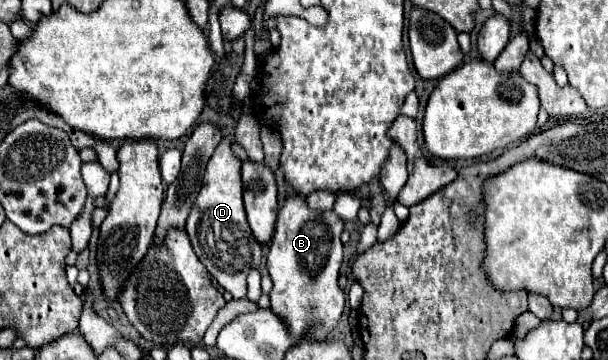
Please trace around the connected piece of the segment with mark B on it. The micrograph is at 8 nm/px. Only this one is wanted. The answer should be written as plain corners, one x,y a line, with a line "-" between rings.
297,194
285,198
269,248
267,268
273,280
273,290
269,294
271,310
285,320
293,336
305,334
307,340
317,342
331,340
329,334
337,326
345,306
345,294
337,284
343,264
341,232
343,220
333,210
311,210
305,198

